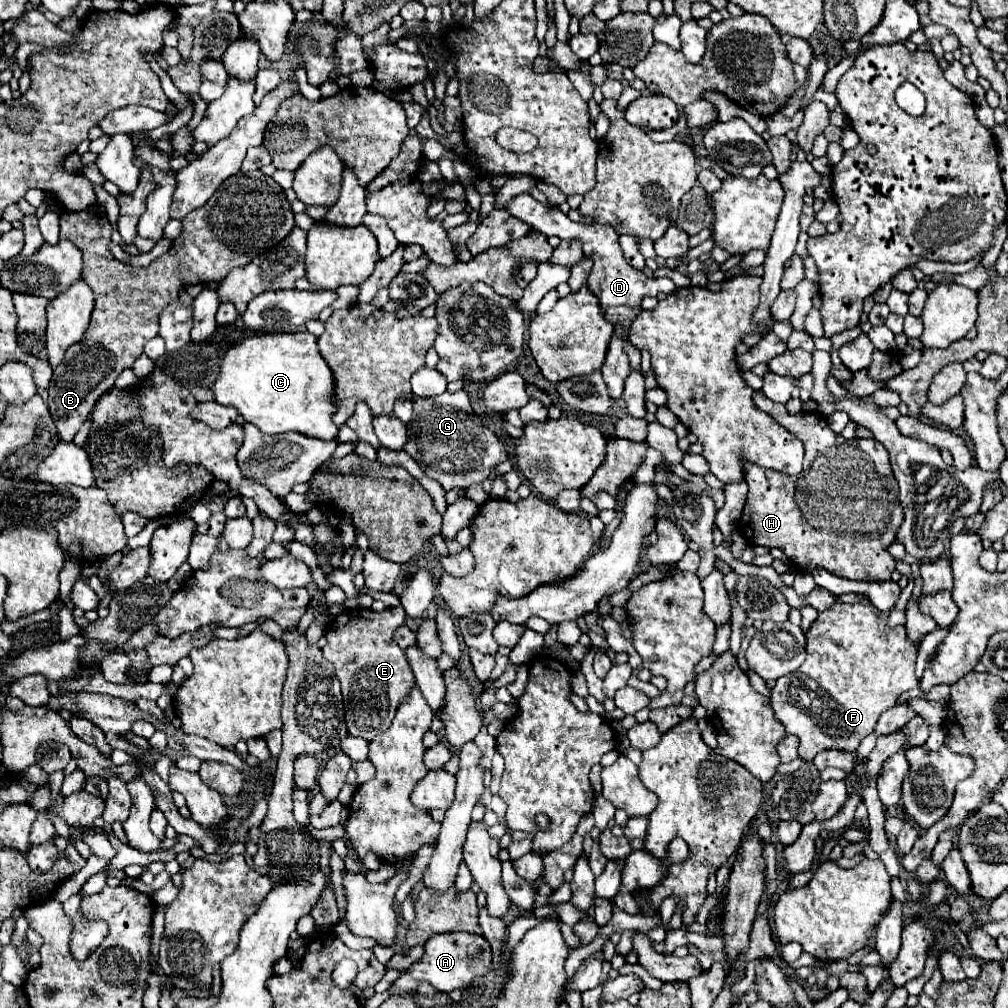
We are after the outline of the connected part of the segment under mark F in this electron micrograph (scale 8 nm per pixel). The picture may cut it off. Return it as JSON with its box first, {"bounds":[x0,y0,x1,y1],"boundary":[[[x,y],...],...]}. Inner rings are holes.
{"bounds":[770,603,918,761],"boundary":[[[840,603],[822,611],[806,633],[806,661],[790,675],[776,681],[770,693],[770,705],[774,717],[784,725],[788,735],[798,737],[798,755],[812,761],[818,751],[846,749],[856,751],[860,741],[874,731],[874,725],[882,711],[894,707],[898,697],[914,687],[918,679],[914,675],[918,649],[908,641],[904,625],[890,627],[888,613],[876,611],[870,603]]]}

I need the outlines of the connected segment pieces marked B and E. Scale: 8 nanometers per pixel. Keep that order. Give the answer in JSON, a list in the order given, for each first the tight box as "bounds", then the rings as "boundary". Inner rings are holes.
[{"bounds":[48,171,292,441],"boundary":[[[254,171],[250,175],[238,173],[226,179],[206,205],[182,219],[184,229],[172,243],[170,251],[160,259],[154,259],[148,267],[138,269],[118,261],[110,253],[108,245],[112,225],[102,205],[96,203],[82,211],[66,211],[60,217],[60,239],[72,241],[84,253],[82,279],[96,295],[96,307],[82,341],[68,347],[62,363],[54,369],[48,387],[50,415],[62,441],[72,441],[88,419],[96,399],[114,385],[122,369],[132,367],[132,363],[142,355],[146,341],[158,335],[158,315],[166,305],[178,299],[180,287],[204,283],[204,279],[206,283],[222,281],[234,267],[244,267],[254,253],[264,251],[266,245],[270,247],[280,243],[292,231],[292,207],[282,187],[278,193],[274,191],[278,191],[278,183],[262,171]],[[248,199],[262,199],[260,207],[266,211],[260,213],[264,215],[256,215],[254,209],[246,207]],[[256,243],[264,247],[258,249]]]},{"bounds":[326,607,414,741],"boundary":[[[388,607],[380,613],[372,609],[346,609],[326,625],[326,659],[334,663],[336,677],[342,683],[346,727],[354,737],[372,741],[386,731],[394,719],[398,703],[406,699],[414,687],[414,673],[406,663],[404,651],[394,643],[392,635],[402,625],[406,613],[402,607]]]}]

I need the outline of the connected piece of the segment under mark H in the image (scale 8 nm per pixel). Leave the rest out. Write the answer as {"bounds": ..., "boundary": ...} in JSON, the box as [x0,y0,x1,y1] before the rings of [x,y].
{"bounds":[738,391,902,581],"boundary":[[[754,391],[754,399],[752,399],[754,407],[764,411],[766,415],[770,415],[778,425],[782,425],[788,433],[792,433],[798,441],[802,441],[806,453],[804,453],[804,469],[800,475],[782,475],[778,471],[766,471],[764,467],[758,467],[756,463],[744,463],[744,479],[748,483],[748,497],[746,497],[746,505],[744,505],[744,511],[742,511],[742,517],[738,521],[740,525],[740,531],[746,535],[746,539],[752,543],[752,545],[762,545],[762,547],[778,547],[782,549],[794,563],[800,571],[812,571],[812,569],[826,569],[838,577],[844,577],[844,579],[854,579],[854,581],[886,581],[890,579],[890,575],[894,573],[894,557],[890,557],[884,549],[894,541],[894,531],[898,531],[898,527],[902,525],[902,509],[898,507],[898,485],[896,485],[896,479],[894,479],[894,473],[890,471],[890,459],[888,459],[888,453],[886,449],[882,447],[882,443],[878,443],[876,439],[842,439],[840,435],[836,435],[828,423],[824,421],[824,417],[820,417],[820,413],[798,413],[798,415],[790,415],[786,411],[784,405],[780,403],[772,403],[770,399],[764,397],[762,391]]]}

